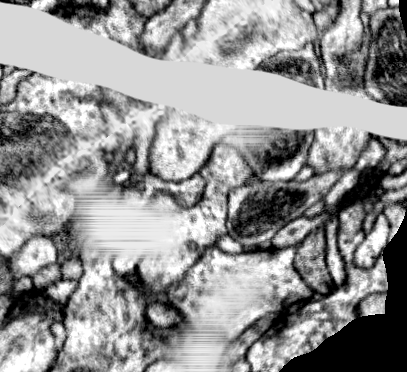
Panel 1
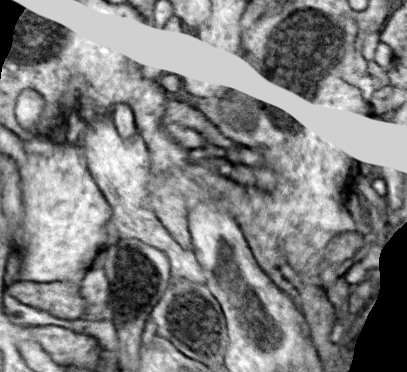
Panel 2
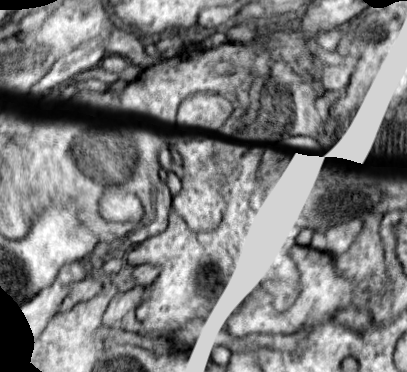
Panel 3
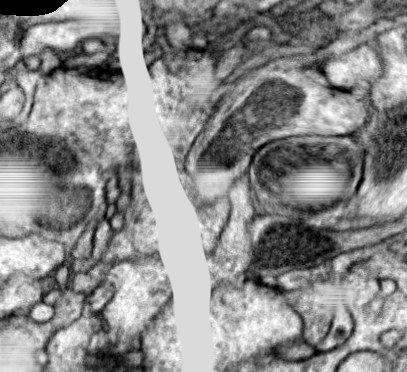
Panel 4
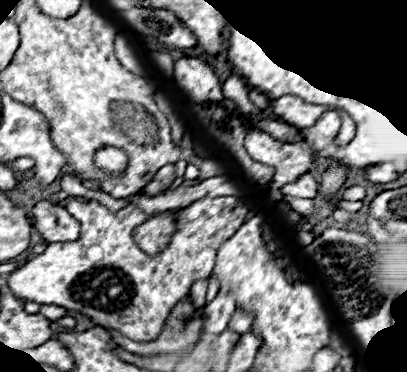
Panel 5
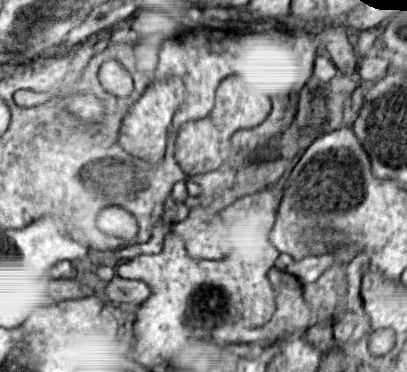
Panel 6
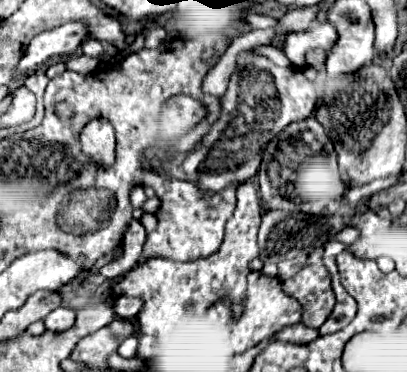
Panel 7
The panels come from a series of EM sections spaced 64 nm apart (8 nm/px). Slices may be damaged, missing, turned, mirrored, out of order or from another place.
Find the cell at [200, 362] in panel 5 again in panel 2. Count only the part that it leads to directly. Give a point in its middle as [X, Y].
[58, 298]

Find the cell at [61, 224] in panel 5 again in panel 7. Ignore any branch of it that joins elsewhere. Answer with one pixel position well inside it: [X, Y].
[127, 309]

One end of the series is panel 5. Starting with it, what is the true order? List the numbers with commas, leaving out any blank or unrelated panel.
5, 6, 3, 7, 4, 2, 1

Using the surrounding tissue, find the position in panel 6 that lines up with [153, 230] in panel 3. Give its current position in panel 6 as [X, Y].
[145, 249]

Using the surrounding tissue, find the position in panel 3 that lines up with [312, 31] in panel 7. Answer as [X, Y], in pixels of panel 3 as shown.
[341, 51]

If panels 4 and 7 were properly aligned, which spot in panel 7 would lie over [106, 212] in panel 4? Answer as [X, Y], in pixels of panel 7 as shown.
[132, 212]

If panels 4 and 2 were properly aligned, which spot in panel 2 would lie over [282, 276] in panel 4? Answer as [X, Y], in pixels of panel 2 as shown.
[103, 271]

